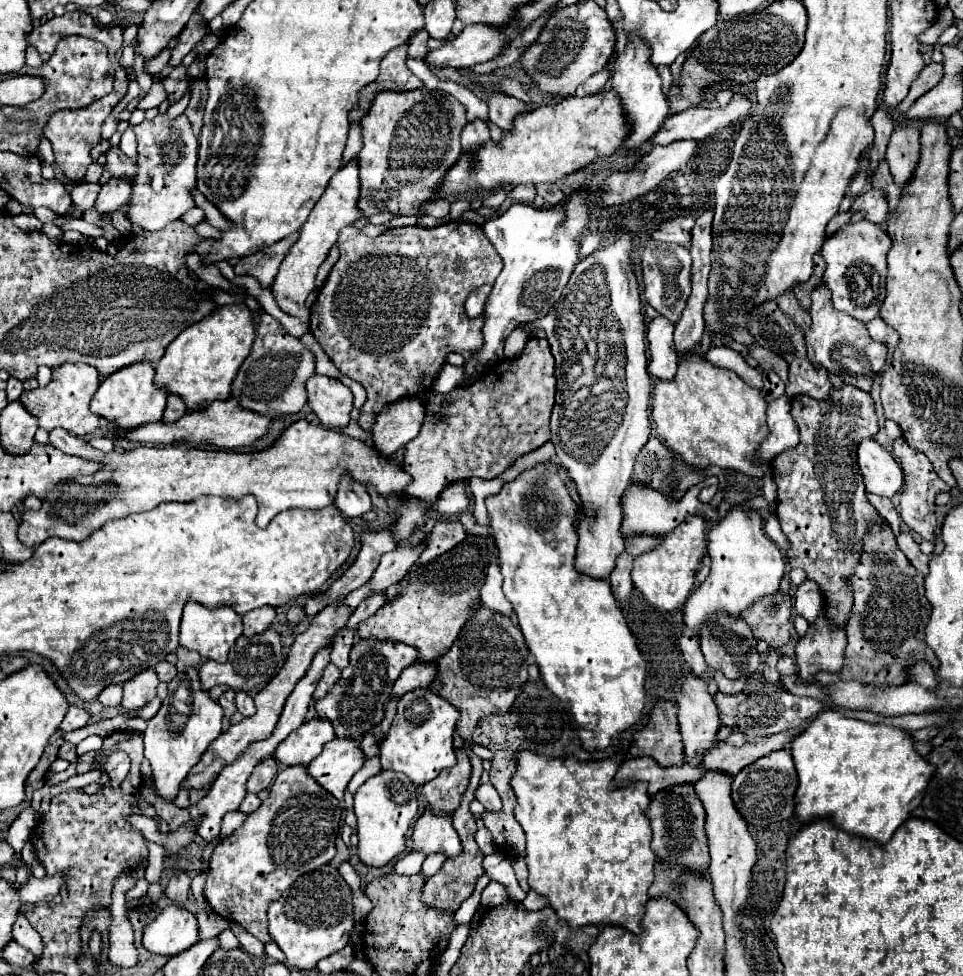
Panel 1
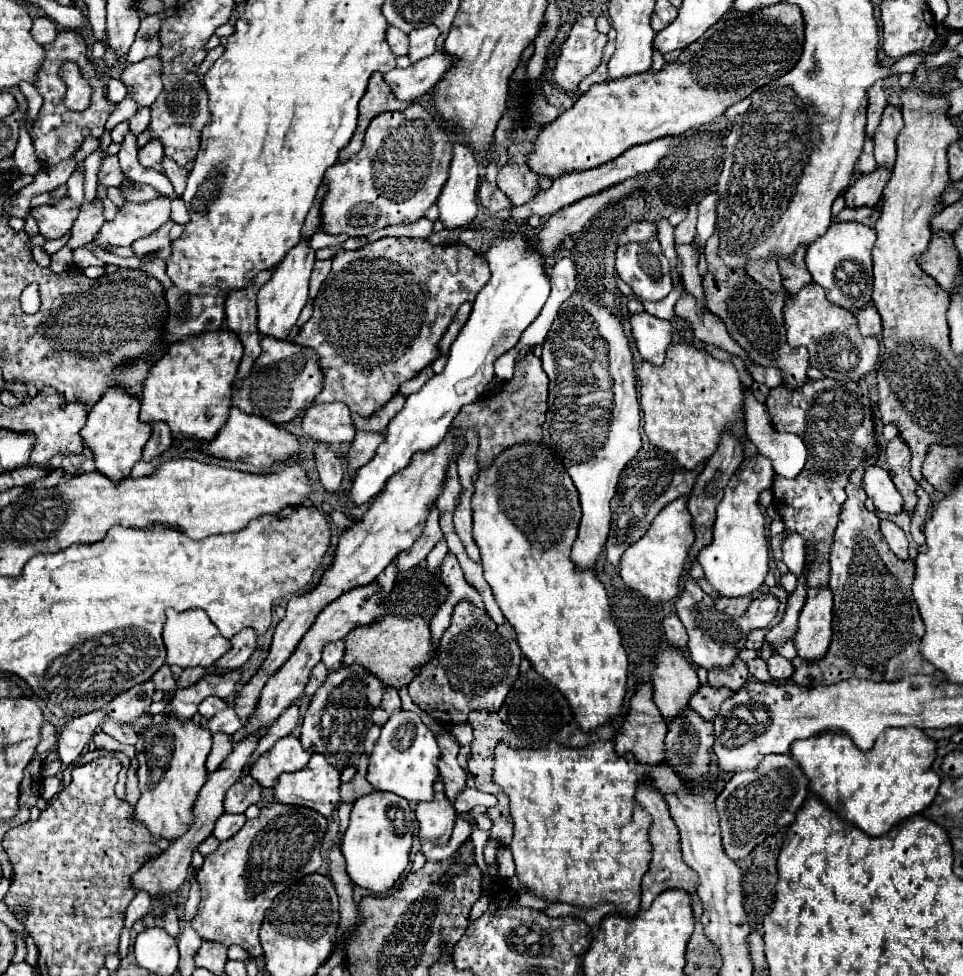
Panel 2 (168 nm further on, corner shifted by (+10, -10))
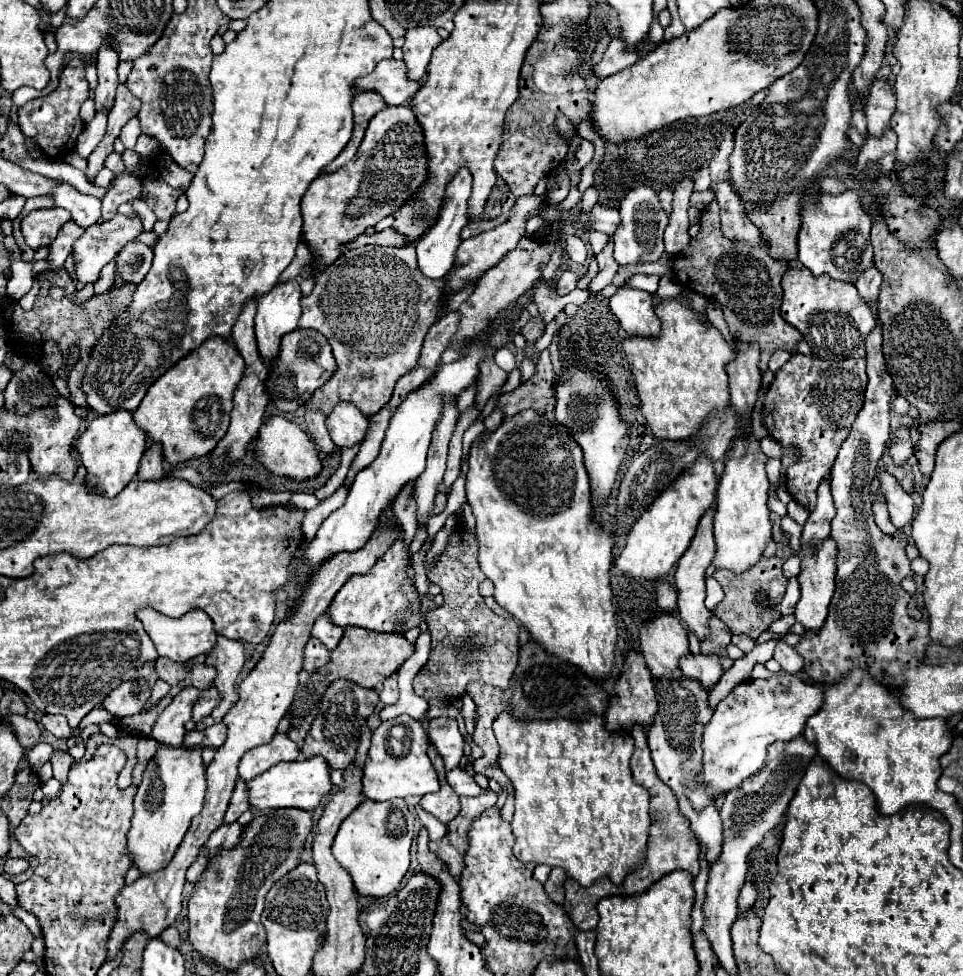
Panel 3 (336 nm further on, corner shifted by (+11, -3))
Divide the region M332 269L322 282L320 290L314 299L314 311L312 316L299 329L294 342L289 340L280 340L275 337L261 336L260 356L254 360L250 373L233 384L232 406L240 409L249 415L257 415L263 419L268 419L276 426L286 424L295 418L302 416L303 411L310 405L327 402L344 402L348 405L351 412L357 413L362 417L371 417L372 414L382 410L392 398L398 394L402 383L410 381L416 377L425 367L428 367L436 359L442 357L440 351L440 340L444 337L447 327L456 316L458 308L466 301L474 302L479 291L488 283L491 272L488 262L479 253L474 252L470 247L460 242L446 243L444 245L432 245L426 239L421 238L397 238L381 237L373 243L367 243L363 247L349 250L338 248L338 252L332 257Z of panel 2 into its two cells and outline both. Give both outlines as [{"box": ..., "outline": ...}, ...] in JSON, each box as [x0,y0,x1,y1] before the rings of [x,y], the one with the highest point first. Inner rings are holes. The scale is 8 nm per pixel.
[{"box":[294,236,491,417],"outline":[[[388,236],[354,250],[338,248],[331,262],[332,269],[314,299],[312,316],[294,342],[314,350],[318,357],[323,380],[315,402],[344,402],[362,417],[382,410],[402,383],[442,357],[440,340],[458,308],[466,301],[474,302],[491,277],[486,259],[470,247],[460,242],[432,245],[421,238]]]},{"box":[232,336,322,426],"outline":[[[261,336],[260,356],[250,373],[233,384],[232,406],[249,415],[268,419],[276,426],[302,416],[322,389],[322,373],[314,350],[289,340]]]}]

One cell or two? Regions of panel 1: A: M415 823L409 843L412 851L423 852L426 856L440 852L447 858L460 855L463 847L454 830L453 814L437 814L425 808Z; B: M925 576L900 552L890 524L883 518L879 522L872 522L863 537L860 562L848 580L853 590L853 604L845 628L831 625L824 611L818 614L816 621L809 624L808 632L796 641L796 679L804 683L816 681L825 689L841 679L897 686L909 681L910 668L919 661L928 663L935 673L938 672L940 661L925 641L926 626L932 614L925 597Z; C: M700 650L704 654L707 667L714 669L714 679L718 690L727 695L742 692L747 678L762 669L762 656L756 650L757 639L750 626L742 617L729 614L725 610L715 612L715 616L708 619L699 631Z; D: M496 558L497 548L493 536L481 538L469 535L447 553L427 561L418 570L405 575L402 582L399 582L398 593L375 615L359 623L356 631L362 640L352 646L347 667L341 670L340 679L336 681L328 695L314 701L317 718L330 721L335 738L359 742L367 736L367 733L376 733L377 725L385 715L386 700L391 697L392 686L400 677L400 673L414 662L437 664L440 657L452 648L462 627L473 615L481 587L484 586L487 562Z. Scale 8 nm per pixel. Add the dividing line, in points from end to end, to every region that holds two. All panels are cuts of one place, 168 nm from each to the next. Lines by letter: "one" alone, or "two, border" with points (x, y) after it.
A: one
B: two, border (845, 628), (846, 646), (841, 667), (836, 672), (820, 670), (814, 675), (815, 680)
C: two, border (715, 670), (719, 669), (732, 679), (740, 676), (746, 678)
D: two, border (362, 639), (389, 639), (393, 642), (409, 644), (416, 652), (416, 661)

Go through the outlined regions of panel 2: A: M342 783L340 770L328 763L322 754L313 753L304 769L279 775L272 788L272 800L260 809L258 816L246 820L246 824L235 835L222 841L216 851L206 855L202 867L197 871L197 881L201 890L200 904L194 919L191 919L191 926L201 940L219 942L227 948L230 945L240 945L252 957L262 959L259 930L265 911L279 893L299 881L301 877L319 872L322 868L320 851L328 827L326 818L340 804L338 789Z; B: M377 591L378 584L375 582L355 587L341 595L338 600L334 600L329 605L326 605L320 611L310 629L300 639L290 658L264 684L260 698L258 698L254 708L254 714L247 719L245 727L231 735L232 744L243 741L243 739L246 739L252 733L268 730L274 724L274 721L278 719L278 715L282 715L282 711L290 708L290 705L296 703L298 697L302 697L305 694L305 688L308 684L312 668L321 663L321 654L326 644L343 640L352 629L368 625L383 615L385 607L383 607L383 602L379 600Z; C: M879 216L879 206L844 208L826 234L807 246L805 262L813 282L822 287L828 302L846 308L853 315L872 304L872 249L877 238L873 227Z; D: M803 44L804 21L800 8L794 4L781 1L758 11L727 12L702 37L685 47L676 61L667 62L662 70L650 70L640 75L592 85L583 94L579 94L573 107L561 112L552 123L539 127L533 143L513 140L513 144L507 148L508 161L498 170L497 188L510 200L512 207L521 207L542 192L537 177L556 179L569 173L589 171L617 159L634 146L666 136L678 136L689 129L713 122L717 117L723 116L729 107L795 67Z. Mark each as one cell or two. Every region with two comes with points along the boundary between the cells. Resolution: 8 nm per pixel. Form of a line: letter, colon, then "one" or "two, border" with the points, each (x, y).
A: two, border (273, 798), (280, 802), (307, 806), (327, 817)
B: one
C: two, border (835, 220), (854, 220), (872, 228)
D: two, border (532, 143), (525, 154), (525, 160), (527, 166), (537, 176)

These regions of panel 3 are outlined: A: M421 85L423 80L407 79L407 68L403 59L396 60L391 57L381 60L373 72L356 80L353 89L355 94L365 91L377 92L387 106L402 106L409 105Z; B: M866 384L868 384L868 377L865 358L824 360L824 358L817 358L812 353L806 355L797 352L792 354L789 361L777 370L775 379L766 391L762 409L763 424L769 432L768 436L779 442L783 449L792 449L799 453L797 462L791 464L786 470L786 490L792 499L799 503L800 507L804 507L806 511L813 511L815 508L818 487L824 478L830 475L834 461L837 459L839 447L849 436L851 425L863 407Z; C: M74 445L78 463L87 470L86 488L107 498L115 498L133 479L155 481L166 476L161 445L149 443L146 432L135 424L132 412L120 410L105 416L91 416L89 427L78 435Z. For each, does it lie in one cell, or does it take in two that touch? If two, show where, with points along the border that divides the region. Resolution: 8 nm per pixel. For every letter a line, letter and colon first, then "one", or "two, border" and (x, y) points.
A: one
B: one
C: two, border (149, 443), (140, 457), (135, 475), (136, 478)

